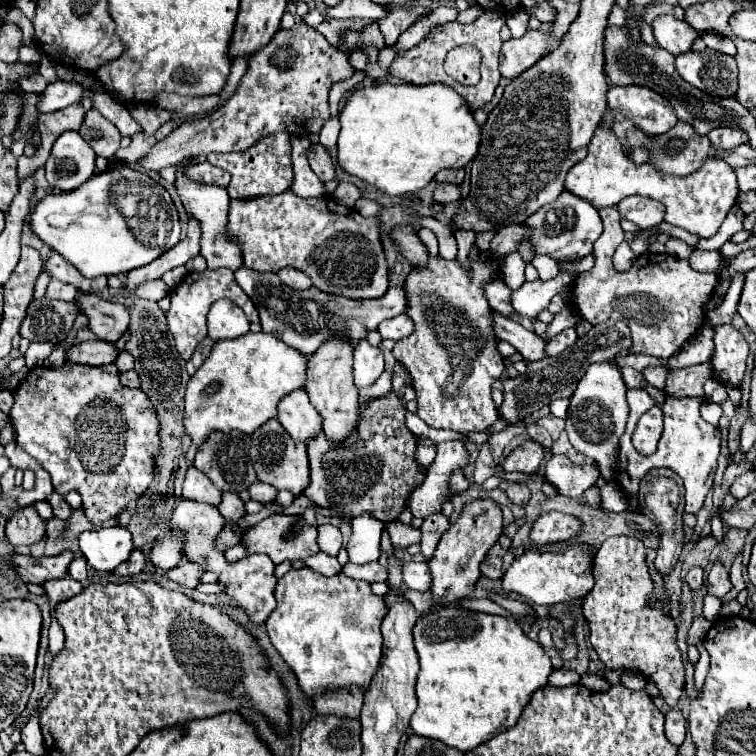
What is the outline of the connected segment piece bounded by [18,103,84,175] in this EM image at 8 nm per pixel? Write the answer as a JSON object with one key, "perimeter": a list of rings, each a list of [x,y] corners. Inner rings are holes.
{"perimeter":[[[70,105],[66,109],[60,111],[52,111],[52,113],[42,113],[38,117],[38,129],[42,133],[42,145],[36,149],[36,155],[32,161],[20,161],[18,163],[18,175],[30,175],[36,169],[44,167],[48,155],[50,155],[50,147],[56,141],[58,135],[62,135],[64,131],[70,129],[80,129],[80,123],[84,119],[84,109],[82,105]]]}

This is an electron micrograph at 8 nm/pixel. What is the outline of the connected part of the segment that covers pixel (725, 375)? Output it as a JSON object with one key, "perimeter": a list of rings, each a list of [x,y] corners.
{"perimeter":[[[718,325],[714,329],[714,347],[714,377],[720,383],[730,383],[738,387],[744,377],[748,357],[748,343],[744,335],[736,331],[732,325]]]}

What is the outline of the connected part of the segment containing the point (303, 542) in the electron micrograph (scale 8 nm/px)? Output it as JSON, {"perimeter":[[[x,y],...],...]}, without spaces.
{"perimeter":[[[270,515],[244,533],[244,543],[248,545],[248,553],[264,553],[278,565],[286,559],[294,561],[294,559],[308,559],[316,555],[320,551],[316,537],[318,537],[318,529],[308,525],[302,515]]]}

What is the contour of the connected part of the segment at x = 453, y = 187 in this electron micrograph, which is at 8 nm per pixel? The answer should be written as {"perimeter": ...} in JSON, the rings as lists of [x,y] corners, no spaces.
{"perimeter":[[[438,183],[436,191],[434,191],[434,199],[438,203],[450,203],[450,201],[460,201],[462,191],[460,185],[456,183]]]}

